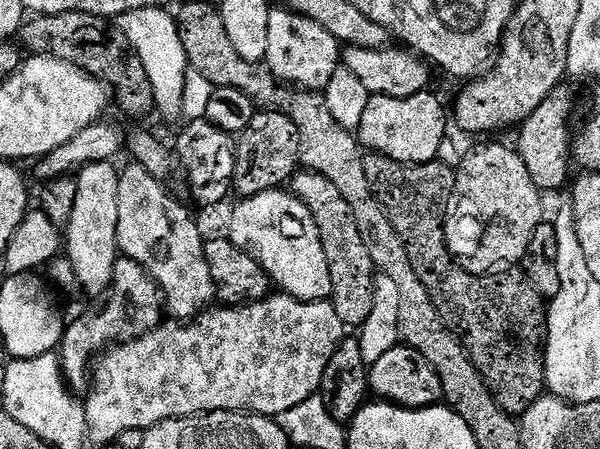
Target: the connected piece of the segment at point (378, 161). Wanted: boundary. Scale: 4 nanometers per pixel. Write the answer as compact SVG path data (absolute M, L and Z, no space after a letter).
M371 151L364 154L364 166L366 179L372 181L372 190L376 192L376 197L384 210L388 212L390 223L398 231L406 247L406 255L410 255L410 263L414 263L414 271L426 287L438 315L442 315L448 330L459 337L484 380L495 386L500 401L503 401L515 415L524 414L546 389L542 352L542 342L546 337L545 298L541 297L540 292L530 284L527 272L520 271L517 277L504 277L508 275L479 277L466 271L460 266L459 260L452 256L448 250L444 227L456 187L456 174L453 169L438 159L425 165L403 165L386 155Z

